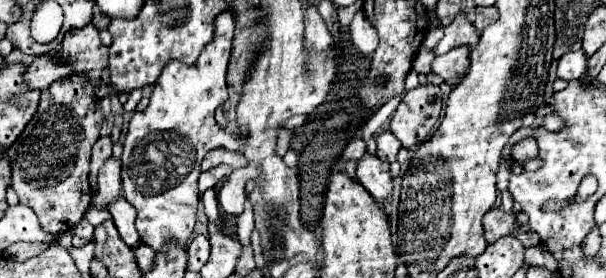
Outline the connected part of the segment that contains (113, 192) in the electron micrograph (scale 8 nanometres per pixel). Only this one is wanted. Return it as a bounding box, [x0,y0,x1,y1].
[92,159,122,209]

